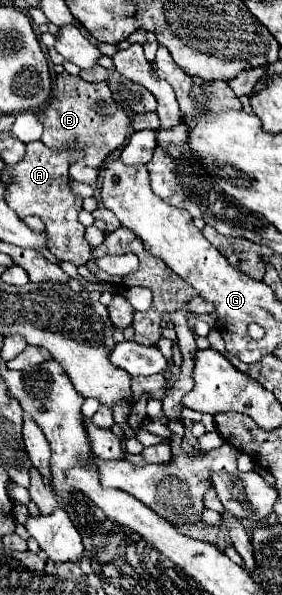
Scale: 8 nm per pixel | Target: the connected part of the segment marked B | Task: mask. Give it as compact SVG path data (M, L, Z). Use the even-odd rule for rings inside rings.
M69 72L57 74L53 100L37 116L45 124L45 130L41 136L43 144L47 144L49 148L67 148L71 142L75 142L77 146L85 148L85 152L87 152L85 160L69 166L69 178L77 180L77 182L85 182L85 184L93 184L97 180L97 170L99 170L101 162L105 160L105 156L109 152L113 152L127 140L131 122L133 122L129 116L129 110L125 110L121 106L113 106L113 96L111 96L107 82L91 84L91 82L85 82L81 76L73 76ZM97 100L107 102L105 116L99 116L95 112Z

